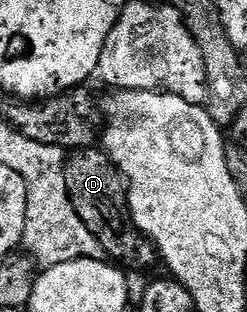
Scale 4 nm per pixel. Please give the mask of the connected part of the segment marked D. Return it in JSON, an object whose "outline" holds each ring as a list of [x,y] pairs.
{"outline":[[[95,146],[72,151],[66,157],[63,173],[73,210],[77,210],[81,222],[85,222],[93,238],[101,242],[104,253],[116,265],[127,270],[143,270],[139,268],[147,268],[151,263],[156,263],[155,245],[134,227],[127,226],[127,229],[123,229],[127,212],[127,193],[119,169],[108,159],[106,152]]]}

